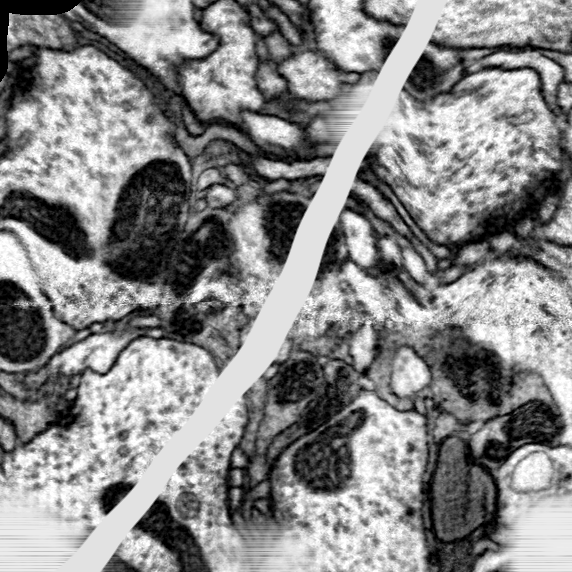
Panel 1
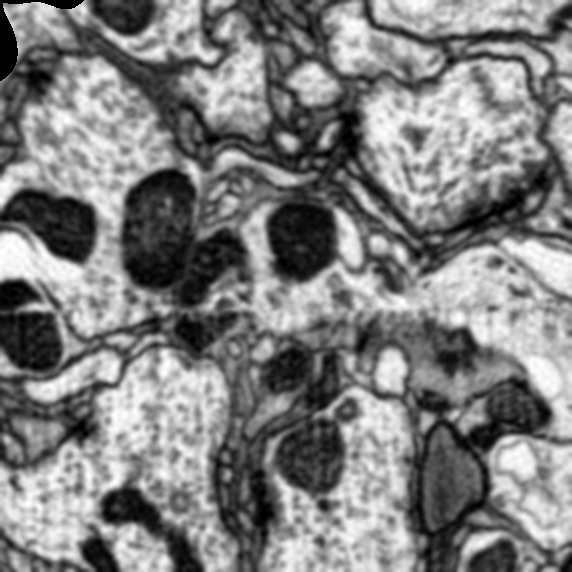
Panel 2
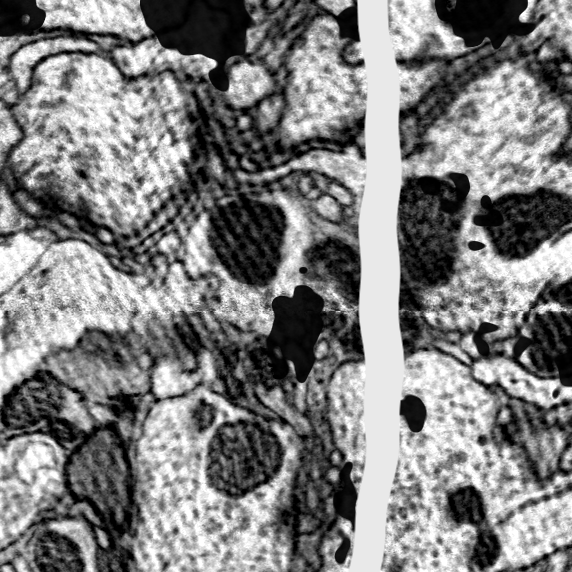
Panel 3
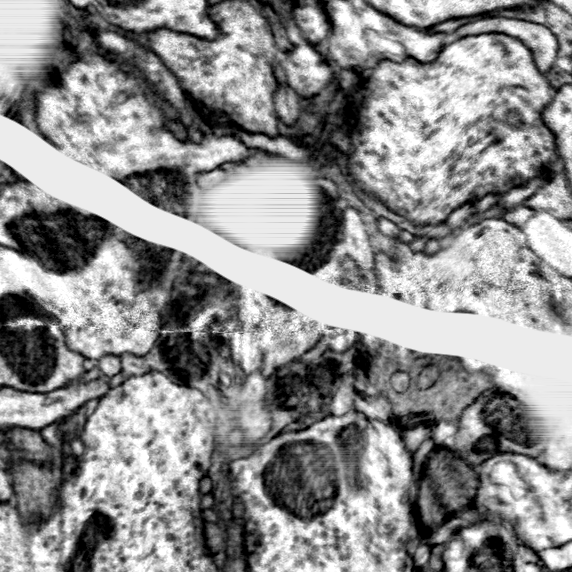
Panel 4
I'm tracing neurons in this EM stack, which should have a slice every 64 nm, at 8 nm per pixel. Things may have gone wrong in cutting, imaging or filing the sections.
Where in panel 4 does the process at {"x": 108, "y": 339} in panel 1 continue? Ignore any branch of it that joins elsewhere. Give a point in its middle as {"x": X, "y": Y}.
{"x": 6, "y": 408}

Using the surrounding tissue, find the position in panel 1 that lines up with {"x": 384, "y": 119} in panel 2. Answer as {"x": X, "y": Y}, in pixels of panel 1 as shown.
{"x": 395, "y": 126}

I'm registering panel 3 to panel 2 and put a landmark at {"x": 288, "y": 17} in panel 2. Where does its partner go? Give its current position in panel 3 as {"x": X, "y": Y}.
{"x": 265, "y": 17}

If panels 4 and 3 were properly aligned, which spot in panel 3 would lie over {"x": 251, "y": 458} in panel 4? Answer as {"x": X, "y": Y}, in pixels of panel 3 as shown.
{"x": 295, "y": 435}

